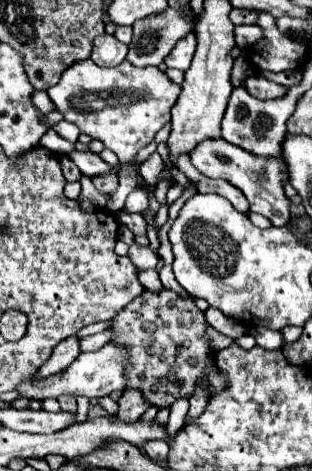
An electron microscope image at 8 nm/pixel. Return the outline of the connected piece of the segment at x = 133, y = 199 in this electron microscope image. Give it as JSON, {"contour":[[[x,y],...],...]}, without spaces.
{"contour":[[[133,190],[129,196],[127,196],[127,202],[125,202],[125,210],[131,210],[131,212],[143,212],[143,210],[149,210],[149,196],[143,192],[143,190]]]}

